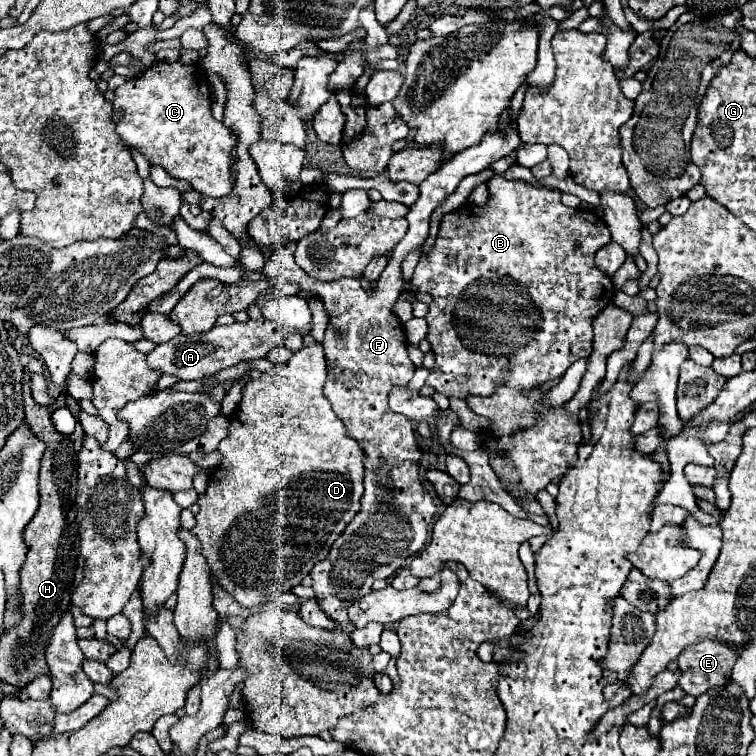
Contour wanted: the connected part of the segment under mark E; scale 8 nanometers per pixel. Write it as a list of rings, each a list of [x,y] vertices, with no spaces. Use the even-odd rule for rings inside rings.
[[[702,641],[689,645],[677,660],[683,672],[679,686],[691,696],[701,696],[713,686],[723,686],[727,684],[738,657],[733,648],[718,642]]]

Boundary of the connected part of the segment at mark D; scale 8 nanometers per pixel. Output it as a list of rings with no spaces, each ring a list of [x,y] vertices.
[[[313,344],[309,348],[303,348],[303,350],[299,350],[297,354],[291,356],[291,362],[287,366],[271,368],[271,370],[263,372],[259,380],[249,380],[247,386],[243,388],[243,400],[239,402],[237,410],[229,418],[231,420],[229,422],[229,436],[219,444],[219,452],[221,452],[223,460],[211,470],[209,486],[207,486],[205,494],[199,496],[201,512],[196,515],[196,525],[191,529],[191,532],[201,542],[201,552],[207,558],[207,562],[209,564],[223,564],[223,568],[213,566],[213,570],[211,570],[213,576],[215,576],[213,582],[219,580],[219,584],[225,590],[229,590],[239,604],[245,604],[247,608],[263,604],[263,598],[267,594],[289,592],[293,586],[297,586],[307,574],[303,570],[311,572],[311,568],[317,562],[327,558],[327,554],[331,550],[331,544],[337,540],[337,536],[349,524],[349,520],[359,512],[359,506],[361,506],[359,500],[363,496],[363,462],[361,462],[363,452],[361,452],[359,444],[345,434],[345,426],[335,416],[331,416],[331,412],[333,412],[331,404],[323,396],[325,380],[327,380],[327,366],[325,366],[325,356],[323,356],[323,346],[321,344]]]

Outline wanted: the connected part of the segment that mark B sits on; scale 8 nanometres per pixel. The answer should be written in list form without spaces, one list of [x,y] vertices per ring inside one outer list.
[[[493,176],[487,182],[489,188],[489,200],[483,206],[463,206],[451,214],[445,214],[439,226],[439,234],[427,254],[423,254],[415,266],[415,272],[411,276],[411,288],[419,302],[425,302],[429,306],[429,312],[425,316],[427,320],[427,340],[431,344],[435,366],[431,368],[431,376],[427,378],[427,384],[433,386],[439,394],[445,394],[447,398],[467,398],[467,396],[489,396],[497,386],[507,384],[517,390],[531,390],[543,382],[561,378],[565,370],[579,358],[587,358],[591,354],[591,342],[593,342],[593,318],[611,302],[611,296],[615,292],[615,286],[609,276],[603,278],[603,274],[595,266],[595,254],[599,248],[607,246],[611,242],[611,234],[607,232],[607,226],[603,224],[603,218],[597,216],[593,210],[585,208],[567,208],[561,204],[561,194],[557,190],[537,188],[531,186],[525,180],[507,180],[503,176]]]

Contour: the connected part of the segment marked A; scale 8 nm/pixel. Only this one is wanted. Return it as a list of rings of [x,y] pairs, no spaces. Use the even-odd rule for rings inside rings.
[[[265,318],[235,322],[231,326],[213,326],[211,330],[207,330],[203,334],[191,334],[191,336],[179,334],[179,336],[175,336],[175,340],[159,344],[153,352],[147,354],[147,362],[151,368],[161,370],[163,374],[173,374],[173,376],[179,376],[181,380],[201,380],[227,366],[235,366],[241,360],[265,358],[269,350],[273,350],[275,346],[283,346],[287,334],[291,334],[291,332],[305,336],[311,332],[311,326],[307,326],[307,328],[285,326],[283,328]]]

